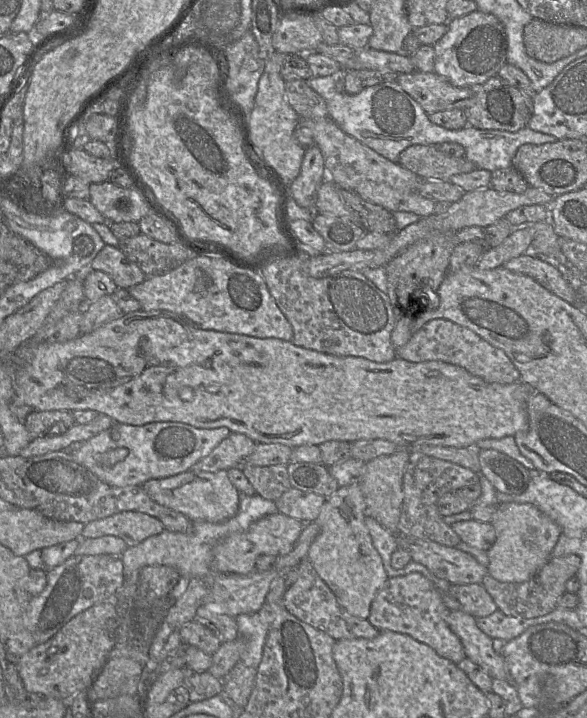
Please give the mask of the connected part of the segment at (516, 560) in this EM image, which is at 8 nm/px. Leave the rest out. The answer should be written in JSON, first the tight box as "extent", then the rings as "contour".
{"extent":[487,503,561,583],"contour":[[[530,503],[498,504],[491,525],[495,529],[496,540],[487,550],[487,569],[500,582],[521,583],[532,578],[552,557],[561,534],[561,528]]]}

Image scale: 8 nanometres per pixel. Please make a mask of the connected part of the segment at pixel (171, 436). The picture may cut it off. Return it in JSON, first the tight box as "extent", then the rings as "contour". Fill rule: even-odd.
{"extent":[71,422,231,487],"contour":[[[153,422],[141,426],[114,423],[111,428],[85,441],[83,446],[78,451],[72,452],[71,455],[75,462],[89,469],[101,481],[112,487],[142,486],[148,480],[167,478],[192,469],[230,433],[231,431],[227,427],[202,429],[180,422]],[[116,448],[126,448],[128,450],[127,457],[112,467],[105,468],[99,465],[96,455]]]}

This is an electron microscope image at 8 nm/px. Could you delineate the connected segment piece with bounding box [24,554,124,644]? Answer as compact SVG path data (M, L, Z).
M74 554L59 566L45 571L47 585L42 593L31 597L24 614L24 625L36 644L48 641L77 614L101 602L113 601L124 583L119 556Z

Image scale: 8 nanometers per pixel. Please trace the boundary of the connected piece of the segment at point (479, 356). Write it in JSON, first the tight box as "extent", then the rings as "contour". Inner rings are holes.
{"extent":[396,319,521,384],"contour":[[[432,319],[409,341],[396,349],[397,357],[410,362],[439,360],[466,369],[488,383],[511,384],[521,380],[521,375],[506,353],[491,345],[472,330],[450,320]]]}

